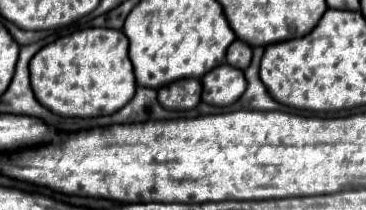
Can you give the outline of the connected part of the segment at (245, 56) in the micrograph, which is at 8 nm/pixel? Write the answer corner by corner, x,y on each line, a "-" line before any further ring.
239,39
233,41
233,45
229,45
229,49
227,49
227,65
245,69
249,65
249,61
251,61
251,47

